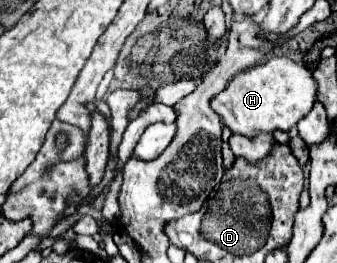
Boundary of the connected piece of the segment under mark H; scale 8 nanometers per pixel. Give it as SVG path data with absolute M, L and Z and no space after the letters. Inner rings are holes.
M274 56L264 64L236 74L228 86L216 94L216 98L212 98L210 106L216 110L216 114L220 114L222 126L226 126L232 134L254 138L262 132L288 132L312 110L314 94L316 82L304 64Z

